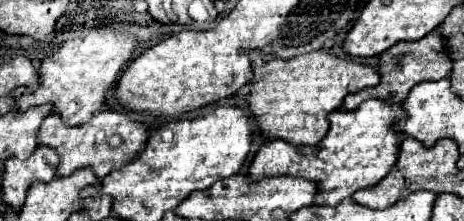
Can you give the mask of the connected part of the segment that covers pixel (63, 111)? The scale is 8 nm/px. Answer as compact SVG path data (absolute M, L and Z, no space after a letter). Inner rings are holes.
M100 30L90 32L88 36L66 40L60 50L56 50L52 56L42 60L42 66L38 70L40 84L36 92L28 92L26 88L16 88L16 110L26 112L26 108L52 104L52 110L62 116L64 124L68 126L80 126L86 120L90 120L96 112L102 110L104 96L110 88L114 88L122 66L132 58L136 48L136 40L120 30Z

